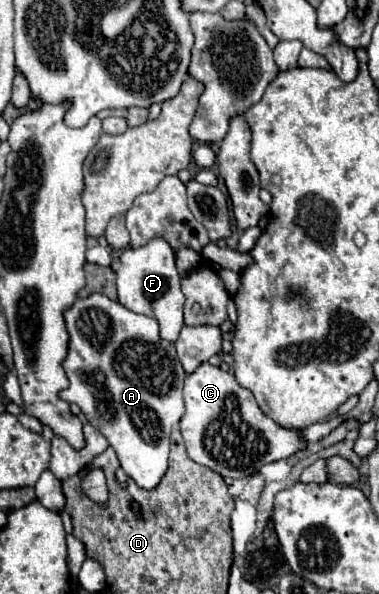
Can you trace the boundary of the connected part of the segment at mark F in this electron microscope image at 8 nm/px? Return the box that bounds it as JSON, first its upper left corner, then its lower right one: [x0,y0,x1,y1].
[117,240,185,344]

